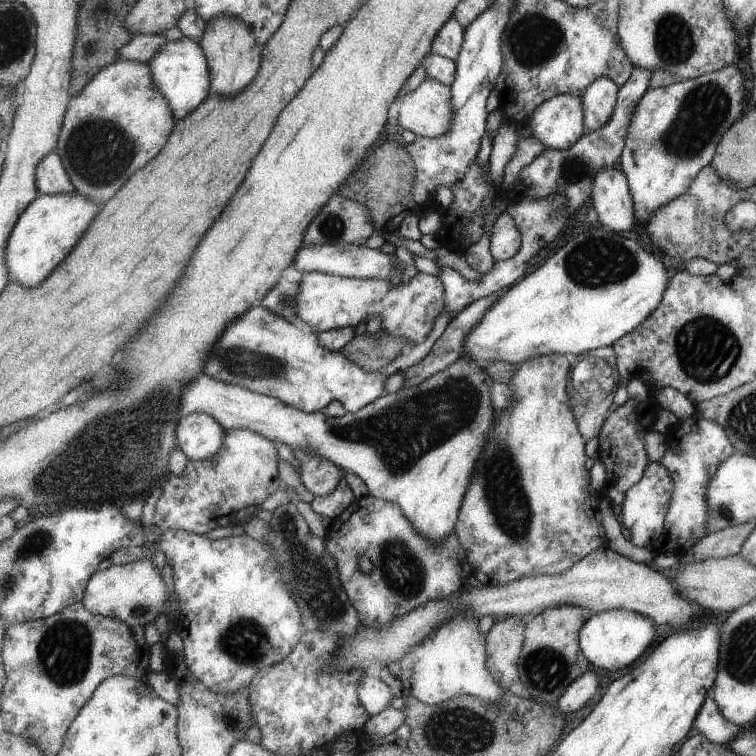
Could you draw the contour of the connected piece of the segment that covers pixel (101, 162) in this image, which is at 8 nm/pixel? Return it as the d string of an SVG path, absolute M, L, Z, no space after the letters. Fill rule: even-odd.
M130 59L117 60L97 72L80 94L72 97L71 105L65 112L55 153L61 156L75 190L98 202L98 206L104 206L104 202L110 200L138 168L150 162L164 148L172 134L174 120L175 116L169 102L153 83L153 71L149 64Z

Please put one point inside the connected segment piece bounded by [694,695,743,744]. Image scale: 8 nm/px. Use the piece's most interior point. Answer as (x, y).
(709, 721)

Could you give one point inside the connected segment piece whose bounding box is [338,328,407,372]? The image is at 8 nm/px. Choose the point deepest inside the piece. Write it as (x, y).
(370, 351)

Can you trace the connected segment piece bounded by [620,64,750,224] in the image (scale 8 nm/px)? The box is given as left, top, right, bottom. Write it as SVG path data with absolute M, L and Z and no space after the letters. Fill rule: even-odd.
M733 64L695 79L683 79L667 87L650 88L645 93L628 128L620 166L629 181L638 224L647 224L661 206L684 194L693 184L697 174L711 164L721 138L743 115L744 100L750 100L750 96L748 92L744 92L744 78Z

